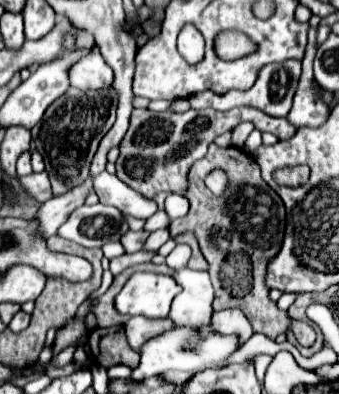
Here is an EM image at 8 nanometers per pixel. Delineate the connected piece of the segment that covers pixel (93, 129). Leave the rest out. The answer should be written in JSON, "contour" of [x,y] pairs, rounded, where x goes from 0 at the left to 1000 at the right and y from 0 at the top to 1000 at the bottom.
{"contour":[[[206,221],[183,246],[171,246],[130,287],[124,307],[94,327],[94,358],[106,383],[130,398],[136,434],[153,459],[159,495],[195,490],[218,470],[260,449],[265,409],[289,378],[301,348],[324,332],[342,302],[342,236],[319,231],[224,231]]]}

